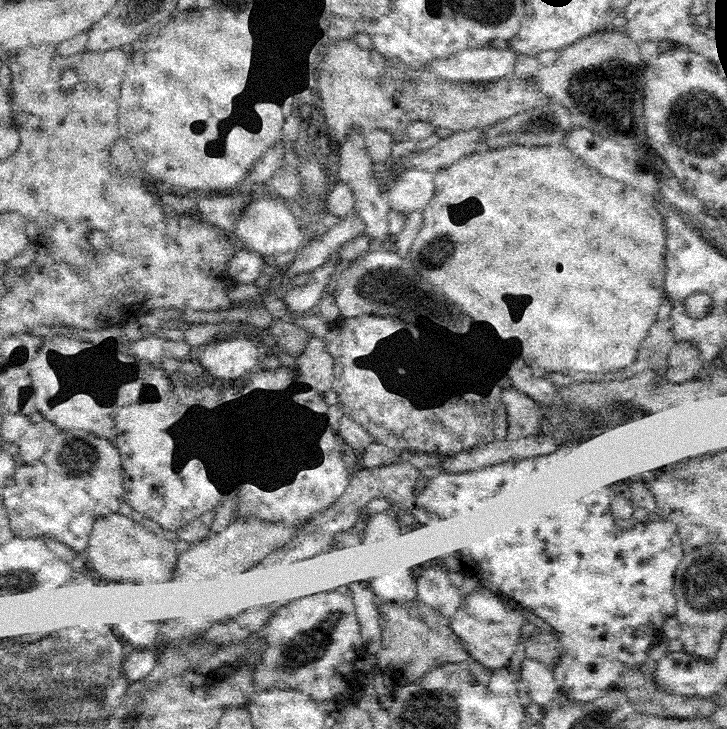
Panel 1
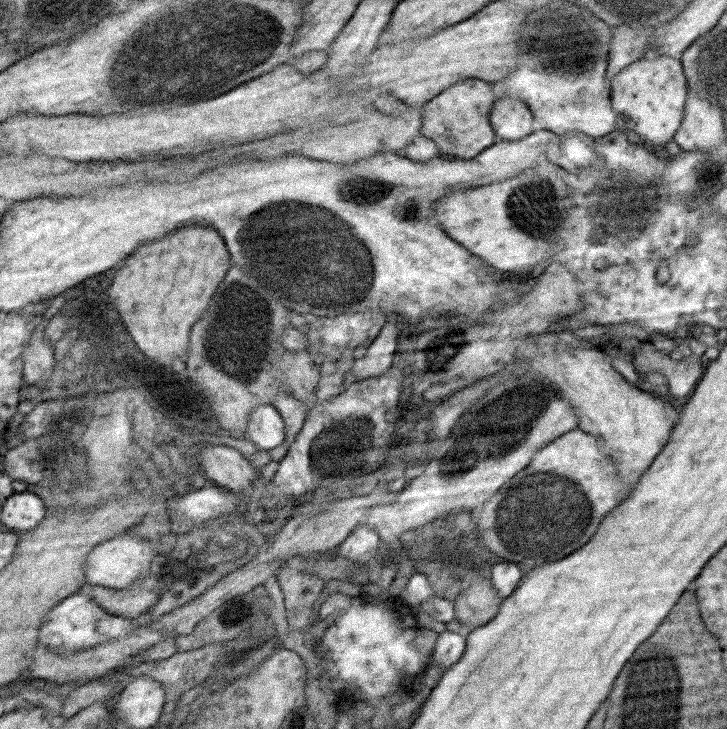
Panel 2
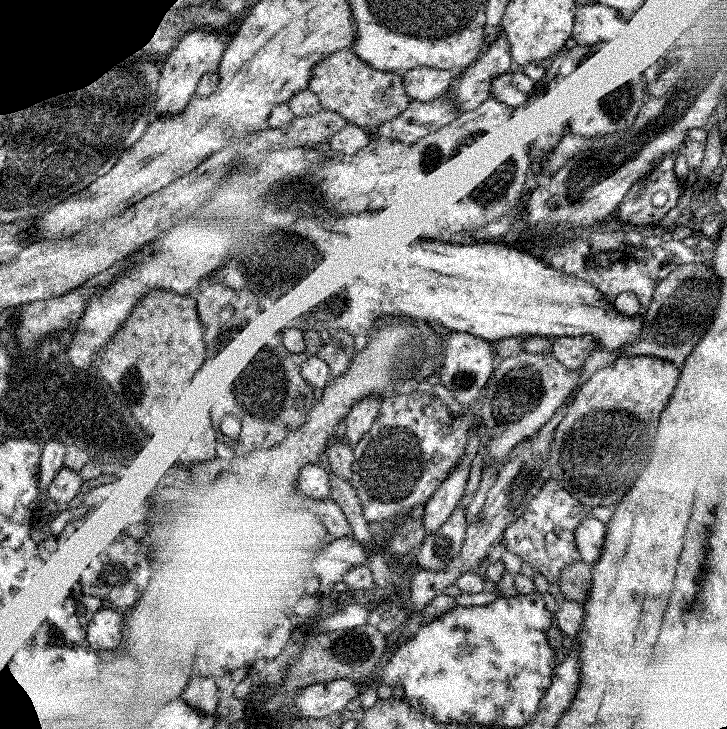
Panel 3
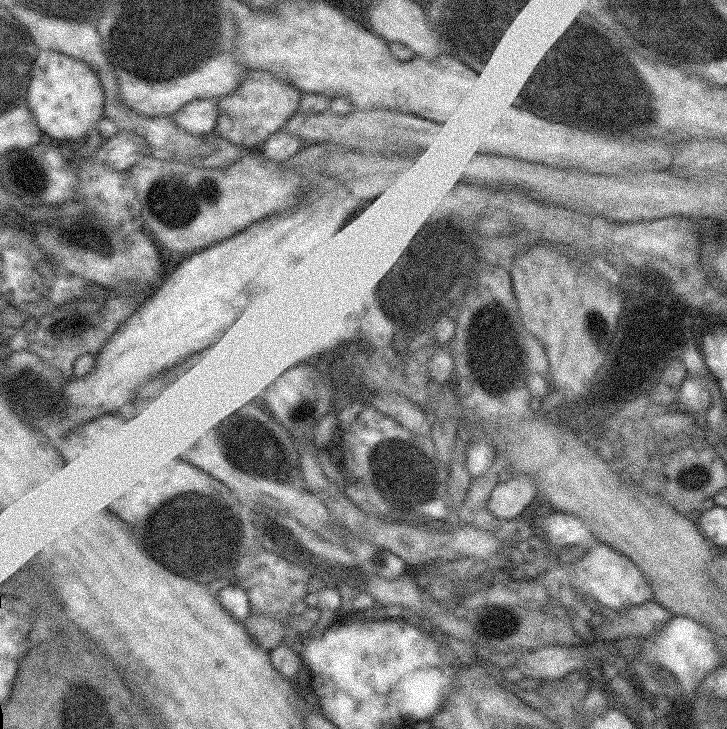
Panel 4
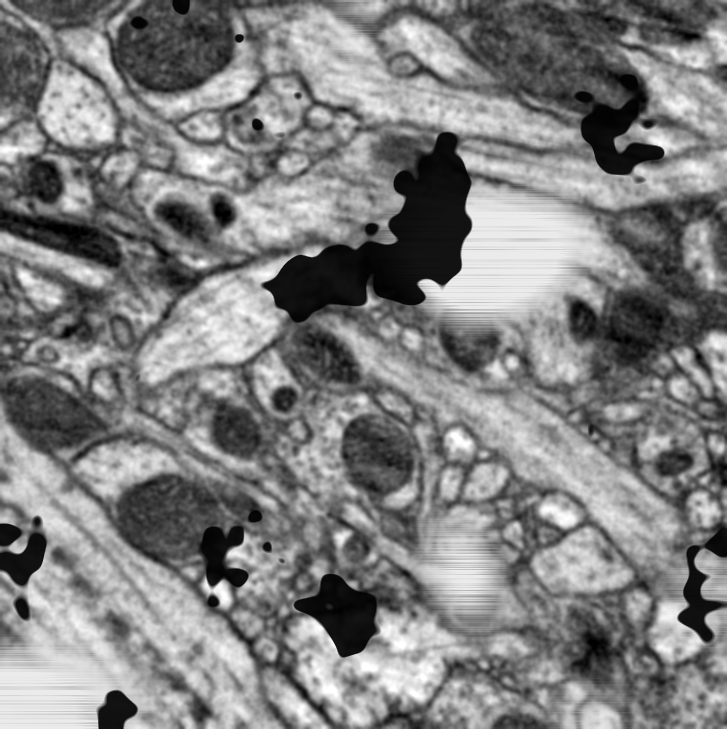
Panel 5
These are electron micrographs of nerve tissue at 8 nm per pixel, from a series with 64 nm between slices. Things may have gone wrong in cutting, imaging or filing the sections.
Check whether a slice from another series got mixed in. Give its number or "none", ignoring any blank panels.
1

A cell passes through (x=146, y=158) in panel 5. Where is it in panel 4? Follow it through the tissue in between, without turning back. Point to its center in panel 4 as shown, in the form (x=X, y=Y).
(x=163, y=140)

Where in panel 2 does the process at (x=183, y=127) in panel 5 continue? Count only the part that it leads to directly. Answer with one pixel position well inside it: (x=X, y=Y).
(x=509, y=118)

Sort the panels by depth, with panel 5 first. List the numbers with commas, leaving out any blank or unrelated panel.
5, 3, 4, 2

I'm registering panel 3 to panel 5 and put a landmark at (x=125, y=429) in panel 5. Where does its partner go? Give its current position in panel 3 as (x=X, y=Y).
(x=619, y=353)

